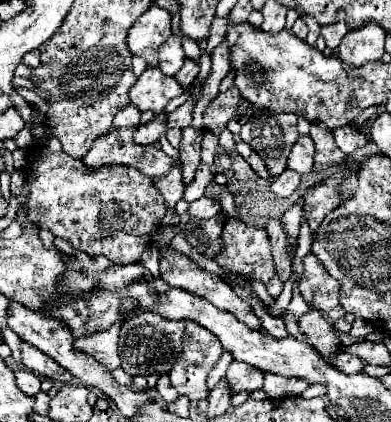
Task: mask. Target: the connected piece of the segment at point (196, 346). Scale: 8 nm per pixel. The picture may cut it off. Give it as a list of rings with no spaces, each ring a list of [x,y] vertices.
[[[187,320],[181,360],[169,372],[171,384],[177,388],[179,394],[187,396],[189,400],[207,398],[209,390],[205,386],[205,380],[215,362],[221,358],[221,354],[223,348],[221,342],[215,338],[215,334]]]

